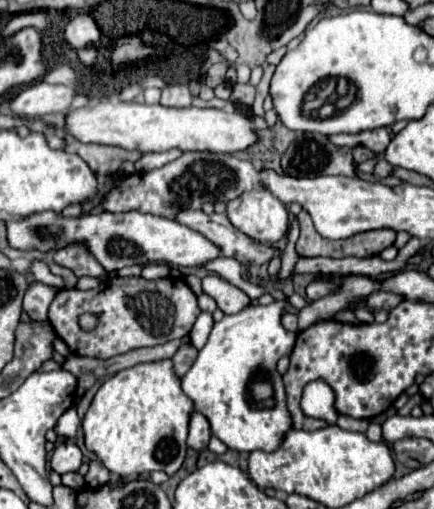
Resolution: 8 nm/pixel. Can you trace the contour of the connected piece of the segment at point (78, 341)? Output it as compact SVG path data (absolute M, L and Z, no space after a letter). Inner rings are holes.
M126 278L126 284L118 280L102 282L98 288L82 292L76 288L64 288L50 304L50 324L58 338L62 338L70 352L88 358L112 358L126 354L134 348L158 346L170 340L178 340L190 334L200 308L190 286L180 278L162 278L156 282L144 278ZM82 314L94 314L98 324L94 330L82 330L78 318Z

